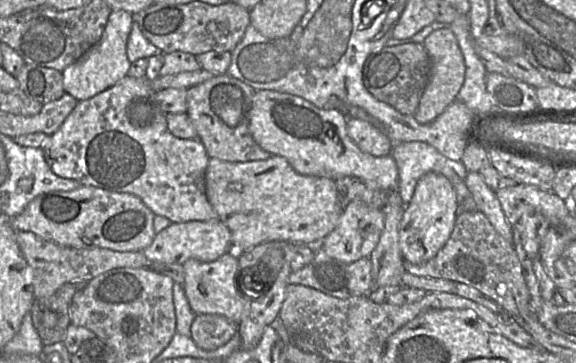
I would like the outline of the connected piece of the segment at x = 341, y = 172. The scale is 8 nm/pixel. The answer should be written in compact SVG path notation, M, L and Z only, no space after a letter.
M256 91L247 113L254 141L272 155L283 157L293 169L306 176L337 180L351 176L387 193L387 207L404 206L398 192L399 175L391 155L374 157L362 152L347 133L348 117L337 109L322 109L292 94Z

